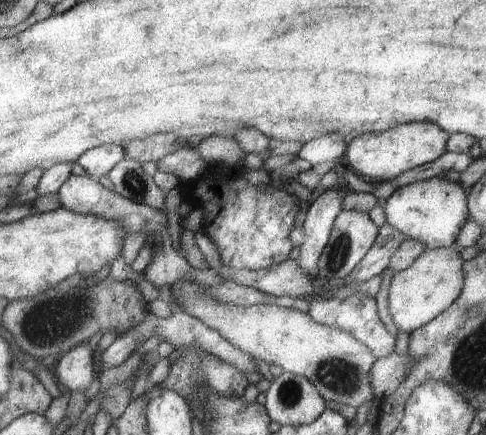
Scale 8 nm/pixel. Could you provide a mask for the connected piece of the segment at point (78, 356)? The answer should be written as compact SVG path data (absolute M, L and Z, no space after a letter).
M82 343L64 354L54 366L58 380L66 391L80 389L86 392L94 379L94 359L89 343Z

